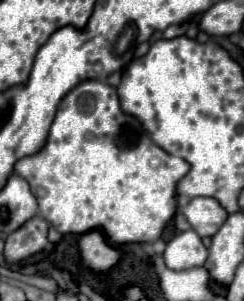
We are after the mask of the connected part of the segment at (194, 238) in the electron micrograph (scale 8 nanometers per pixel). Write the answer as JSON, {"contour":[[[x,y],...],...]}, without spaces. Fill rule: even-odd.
{"contour":[[[187,230],[167,244],[163,258],[171,270],[189,270],[203,266],[203,262],[207,260],[207,248],[203,246],[197,232]]]}

